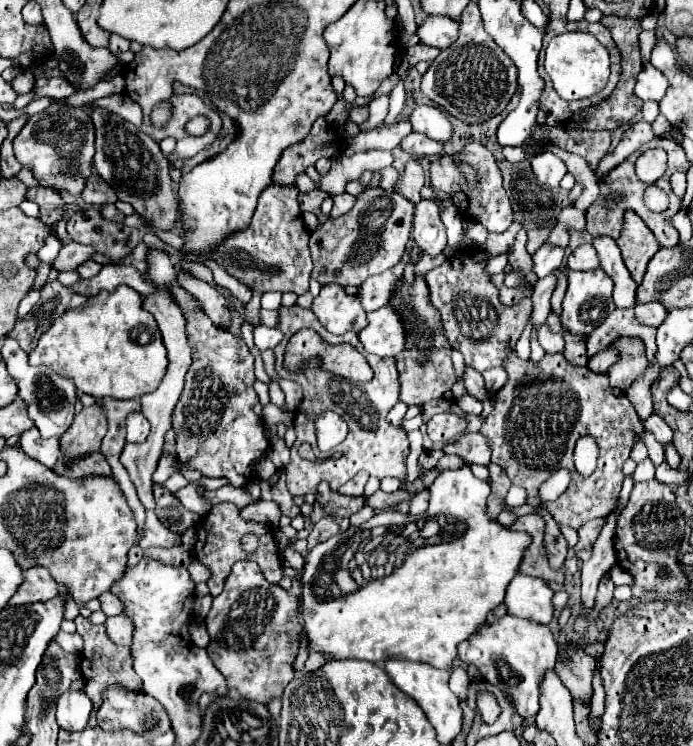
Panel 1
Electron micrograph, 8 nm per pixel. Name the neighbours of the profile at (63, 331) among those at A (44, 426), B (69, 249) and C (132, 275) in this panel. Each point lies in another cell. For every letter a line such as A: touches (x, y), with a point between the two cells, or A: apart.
A: touches (54, 371)
B: apart
C: touches (116, 287)

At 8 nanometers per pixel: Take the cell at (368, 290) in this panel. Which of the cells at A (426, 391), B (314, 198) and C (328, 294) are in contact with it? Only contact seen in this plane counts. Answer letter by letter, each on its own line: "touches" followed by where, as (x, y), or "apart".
A: touches (394, 290)
B: apart
C: touches (360, 303)

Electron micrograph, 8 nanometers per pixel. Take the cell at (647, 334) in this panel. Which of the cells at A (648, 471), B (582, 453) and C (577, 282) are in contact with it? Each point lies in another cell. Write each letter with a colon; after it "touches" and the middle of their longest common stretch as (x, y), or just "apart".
A: apart
B: apart
C: touches (601, 321)

